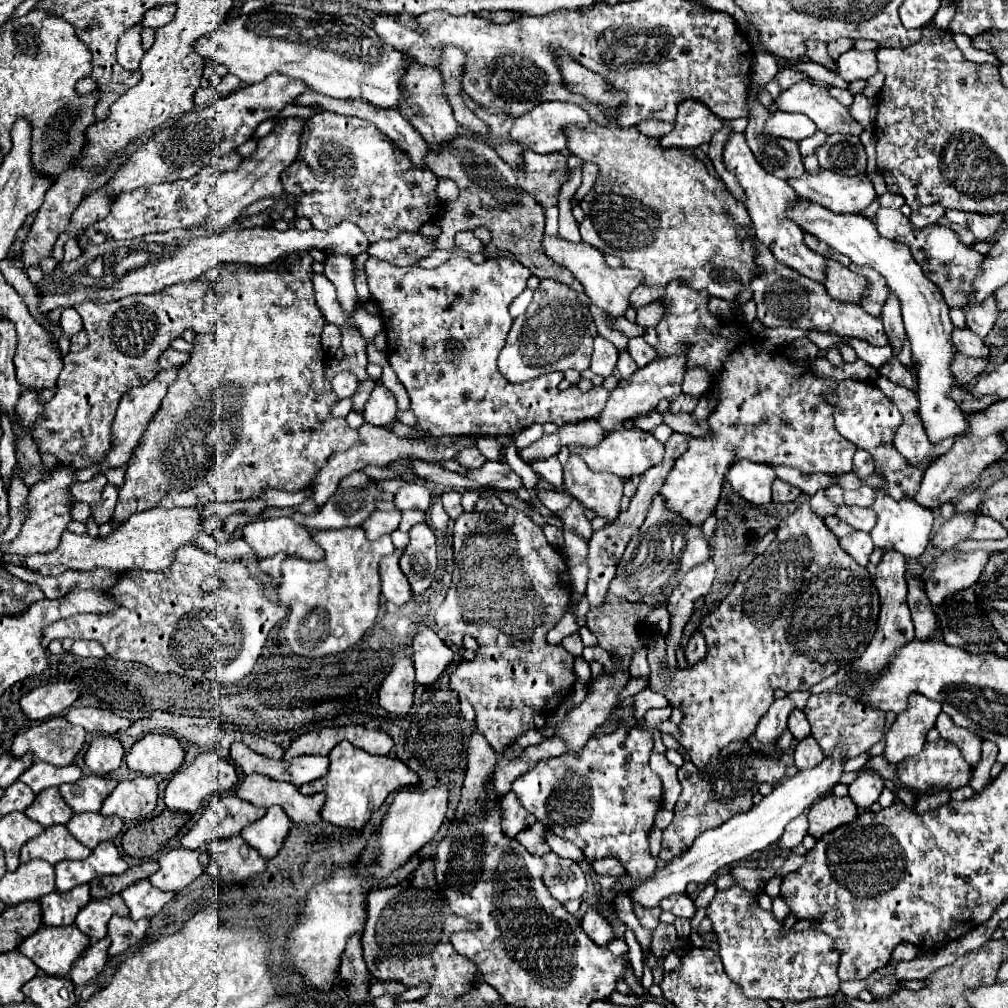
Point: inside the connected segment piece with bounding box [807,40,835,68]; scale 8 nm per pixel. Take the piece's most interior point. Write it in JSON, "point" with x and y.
{"point":[816,51]}

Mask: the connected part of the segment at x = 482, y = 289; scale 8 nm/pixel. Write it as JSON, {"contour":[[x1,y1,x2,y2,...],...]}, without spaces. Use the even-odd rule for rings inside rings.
{"contour":[[369,258,365,262,365,274,371,298,375,300,385,326,389,364,409,392,411,410,419,420,417,428,431,436,515,436,535,422,553,422,557,426,567,422,577,424,599,416,605,408,609,398,609,390,605,386,593,386,589,392,581,392,577,386,571,386,569,390,559,392,557,384,564,379,563,372,555,371,523,384,511,384,497,370,497,356,505,346,505,336,513,324,507,308,527,288,527,280,531,276,529,268,523,264,509,258,493,258,483,264,473,264,469,258,455,258,439,268,425,270,421,266,397,268,391,262]]}

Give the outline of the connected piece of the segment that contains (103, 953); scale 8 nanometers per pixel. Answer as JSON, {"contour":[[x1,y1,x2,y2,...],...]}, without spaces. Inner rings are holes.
{"contour":[[105,936,103,940,93,942,73,964,71,968,71,980,75,982,75,986,85,986,91,978,95,978,97,972,103,970,105,962,107,962,107,948,109,948,111,940,109,936]]}

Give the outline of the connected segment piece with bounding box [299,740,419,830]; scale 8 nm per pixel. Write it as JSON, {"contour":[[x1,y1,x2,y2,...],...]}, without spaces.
{"contour":[[347,740,333,748,333,752,329,754,329,760,331,760,329,772,315,782,303,784,299,788,299,792,303,792,303,794,323,792,327,796,327,800,321,810,321,818,331,824,337,824,337,826,359,830,371,818,371,812,375,812,391,792,395,792,403,786,419,784,419,776,413,770,409,770,399,758,371,756,371,754,355,748]]}

